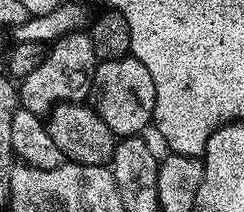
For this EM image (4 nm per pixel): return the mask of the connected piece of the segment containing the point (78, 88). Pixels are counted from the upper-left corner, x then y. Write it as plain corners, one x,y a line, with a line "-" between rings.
84,30
68,31
64,36
53,40
40,59
40,65
19,81
19,107
44,118
55,104
65,104
67,100
87,101
92,94
92,79
97,63
98,57
91,35

